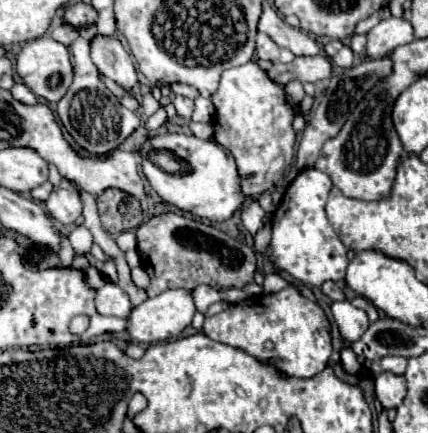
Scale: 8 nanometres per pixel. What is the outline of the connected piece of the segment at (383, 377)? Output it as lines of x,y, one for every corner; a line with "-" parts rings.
386,371
376,377
374,389
376,389
376,395
378,395
382,407
392,409
392,407
398,407
406,397
406,379
404,379
404,375

